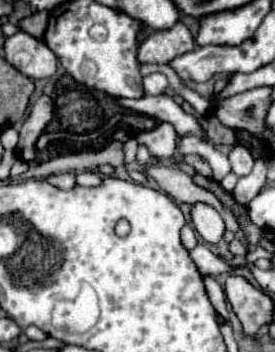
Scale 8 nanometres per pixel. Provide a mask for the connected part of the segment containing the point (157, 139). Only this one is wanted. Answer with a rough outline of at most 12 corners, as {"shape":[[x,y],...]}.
{"shape":[[161,122],[135,140],[151,156],[169,160],[175,156],[179,136],[173,126]]}

